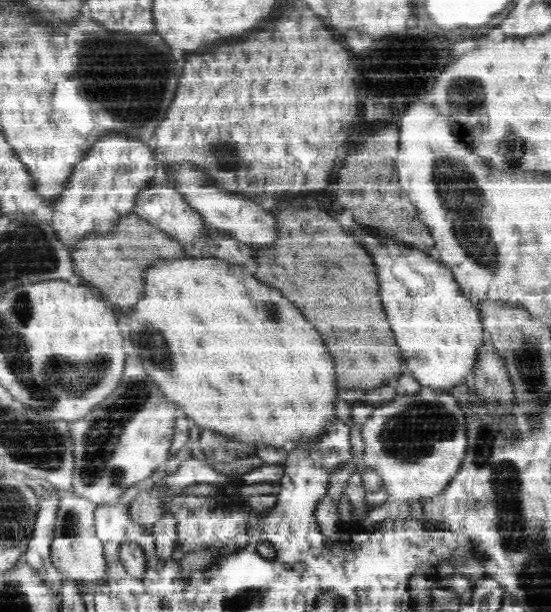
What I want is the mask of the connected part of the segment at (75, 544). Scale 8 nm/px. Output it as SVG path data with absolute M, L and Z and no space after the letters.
M59 494L59 505L55 516L55 535L52 540L52 560L60 572L86 590L100 590L110 584L110 568L104 552L104 543L98 538L94 528L94 510L96 505L89 501L68 495Z

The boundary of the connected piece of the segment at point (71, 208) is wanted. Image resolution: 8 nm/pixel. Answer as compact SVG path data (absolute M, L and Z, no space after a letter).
M120 134L102 140L102 144L78 164L78 172L74 172L62 204L54 208L53 226L58 228L57 236L62 236L61 242L74 250L92 236L114 233L120 222L134 213L140 190L145 191L160 177L154 155L140 141L126 140Z

